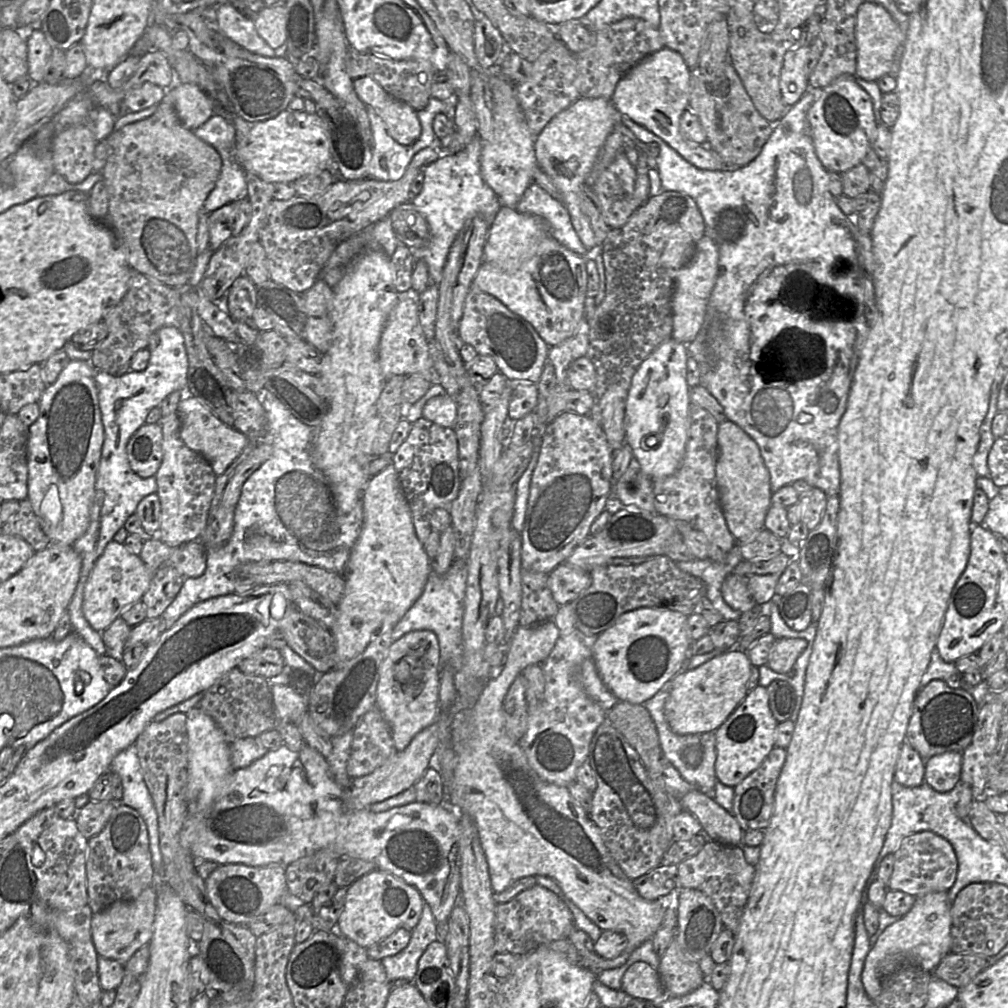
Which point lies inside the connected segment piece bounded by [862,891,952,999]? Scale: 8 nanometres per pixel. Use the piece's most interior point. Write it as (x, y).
(922, 937)

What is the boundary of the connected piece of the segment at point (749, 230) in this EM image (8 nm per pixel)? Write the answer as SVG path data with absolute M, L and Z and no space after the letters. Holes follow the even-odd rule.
M809 89L795 105L793 105L785 116L774 126L773 131L763 146L758 156L747 165L738 169L706 170L700 169L671 148L665 141L653 134L647 128L631 120L626 115L622 116L622 123L644 143L655 142L660 151L657 160L657 170L660 175L663 190L673 190L683 192L692 197L705 222L705 234L707 234L716 244L719 252L718 275L709 298L710 311L708 318L696 338L687 344L688 354L692 355L697 361L700 373L700 383L703 385L720 403L724 409L727 420L734 422L741 427L758 445L764 464L770 474L771 494L777 492L781 487L792 485L797 480L804 480L814 488L822 490L827 496L839 495L840 491L840 466L839 466L839 443L838 426L846 411L848 396L853 382L854 374L859 362L861 350L865 344L869 326L864 314L863 298L863 278L859 279L858 267L859 258L857 251L857 228L854 217L846 216L838 207L836 198L829 191L828 174L825 167L816 155L813 139L808 123L808 111L815 100L818 98L818 91L822 89ZM812 280L824 284L824 292L830 293L833 290L840 292L843 297L837 294L837 305L832 308L823 307L822 303L812 300L812 290L816 287L810 286ZM794 304L794 307L801 308L805 304L809 306L809 312L782 313L784 306ZM816 307L819 311L830 311L827 318L815 317ZM707 323L721 324L724 331L724 344L720 346L719 356L709 356L709 347L706 348L704 342L704 327Z

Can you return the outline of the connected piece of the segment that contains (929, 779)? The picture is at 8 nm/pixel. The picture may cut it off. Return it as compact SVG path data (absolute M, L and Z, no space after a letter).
M945 752L926 760L925 783L940 793L952 792L961 779L962 753Z

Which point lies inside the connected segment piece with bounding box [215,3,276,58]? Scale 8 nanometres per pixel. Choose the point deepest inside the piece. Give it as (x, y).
(230, 22)

